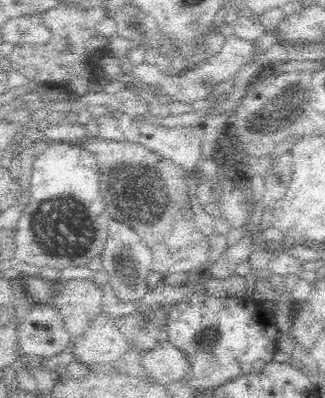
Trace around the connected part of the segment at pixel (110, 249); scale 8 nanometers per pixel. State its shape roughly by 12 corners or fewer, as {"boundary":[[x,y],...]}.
{"boundary":[[109,219],[102,269],[121,302],[149,288],[151,250],[123,221]]}

